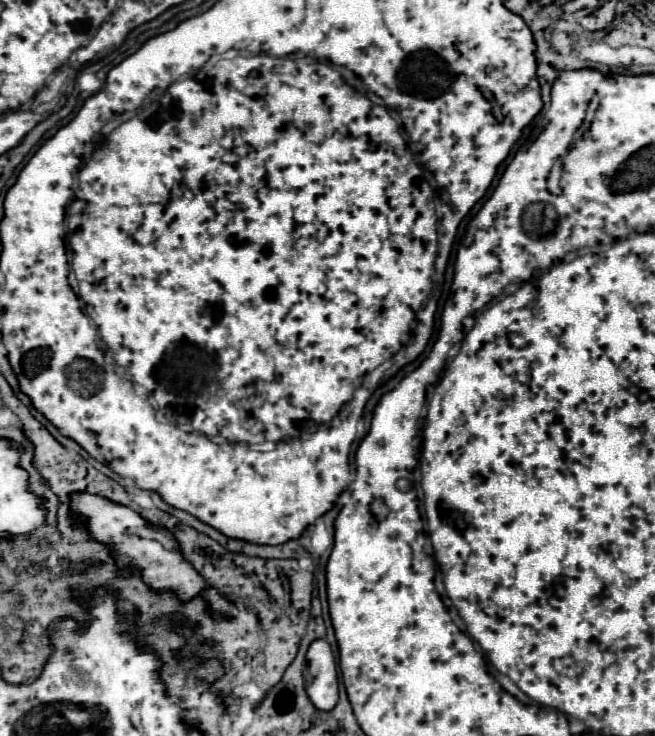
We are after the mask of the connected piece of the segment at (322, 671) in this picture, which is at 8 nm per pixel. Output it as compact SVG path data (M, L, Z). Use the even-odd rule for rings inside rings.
M315 640L307 652L307 672L303 672L305 690L317 710L329 712L339 700L337 668L331 648L325 640Z

